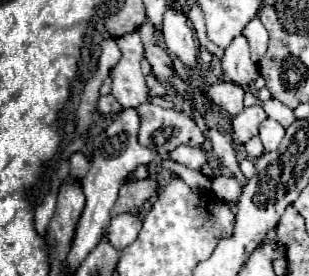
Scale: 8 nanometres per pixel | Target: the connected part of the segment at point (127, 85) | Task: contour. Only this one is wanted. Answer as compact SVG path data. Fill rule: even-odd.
M131 32L117 40L119 46L125 46L125 54L111 72L111 94L123 108L135 108L145 102L155 102L165 106L165 98L151 98L147 94L145 76L141 74L139 60L143 58L143 44L137 32Z

